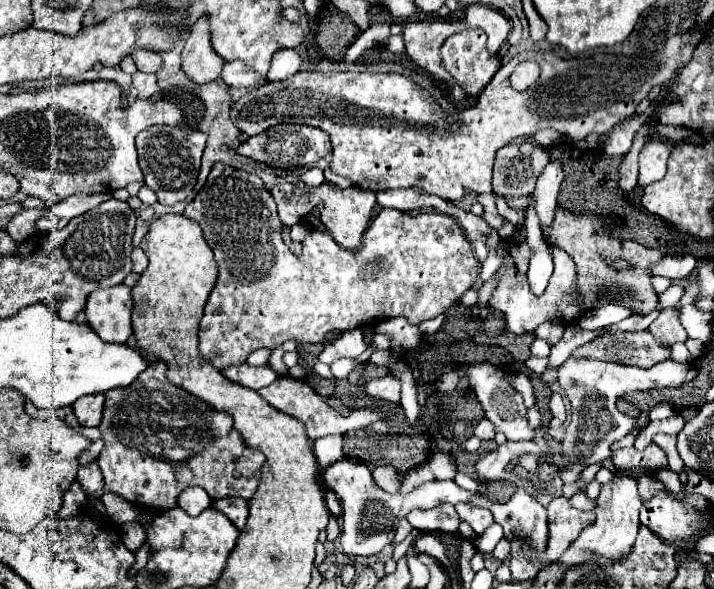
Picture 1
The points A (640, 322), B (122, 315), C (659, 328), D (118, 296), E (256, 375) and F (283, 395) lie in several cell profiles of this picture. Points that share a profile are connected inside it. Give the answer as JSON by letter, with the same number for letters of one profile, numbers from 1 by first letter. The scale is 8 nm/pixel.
{"A":1,"B":2,"C":3,"D":2,"E":4,"F":5}

